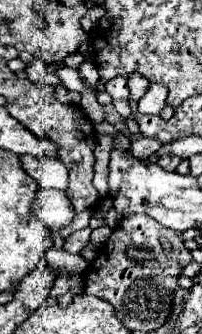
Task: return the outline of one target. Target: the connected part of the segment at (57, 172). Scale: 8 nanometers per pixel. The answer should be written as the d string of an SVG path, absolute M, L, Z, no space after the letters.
M21 155L23 169L37 181L39 187L53 187L65 191L67 187L67 169L59 159L53 157L33 157L33 155Z

